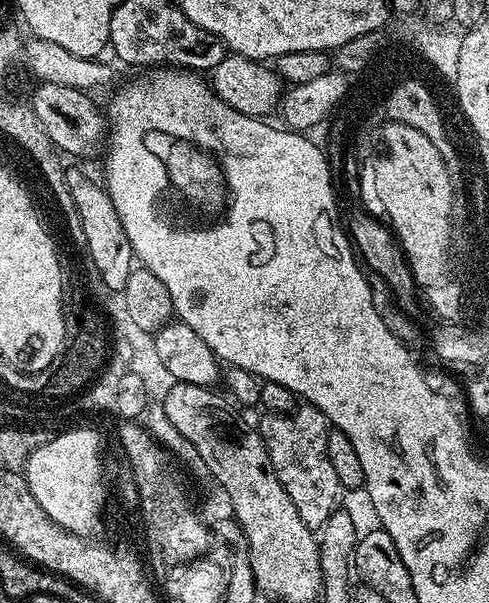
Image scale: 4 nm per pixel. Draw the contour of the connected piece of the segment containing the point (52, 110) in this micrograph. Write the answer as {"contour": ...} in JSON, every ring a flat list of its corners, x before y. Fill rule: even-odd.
{"contour":[[41,82,37,87,33,96,31,94,32,107,52,144,62,153,79,158,89,158,98,151,100,153,109,125,102,109,98,109,91,100,93,98,75,87,63,87,57,83]]}

